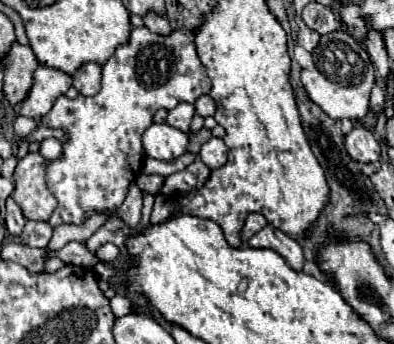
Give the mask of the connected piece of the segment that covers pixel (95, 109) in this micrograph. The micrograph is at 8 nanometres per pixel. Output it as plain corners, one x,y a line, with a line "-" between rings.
133,28
127,44
121,44
115,54
103,66
103,86
95,96
77,96
69,100
59,96
49,114
41,118
41,124
47,128
63,128
69,134
69,142
63,144
63,158
55,160
47,168
47,188
57,198
59,206
49,218
51,226
59,224
83,224
93,212
111,212
123,204
127,188
137,178
143,164
143,146
141,136
153,124
153,114
159,108
175,108
181,102
195,104
201,94
209,94
211,80
207,68
201,64
193,40
175,30
169,36
159,36
147,28

